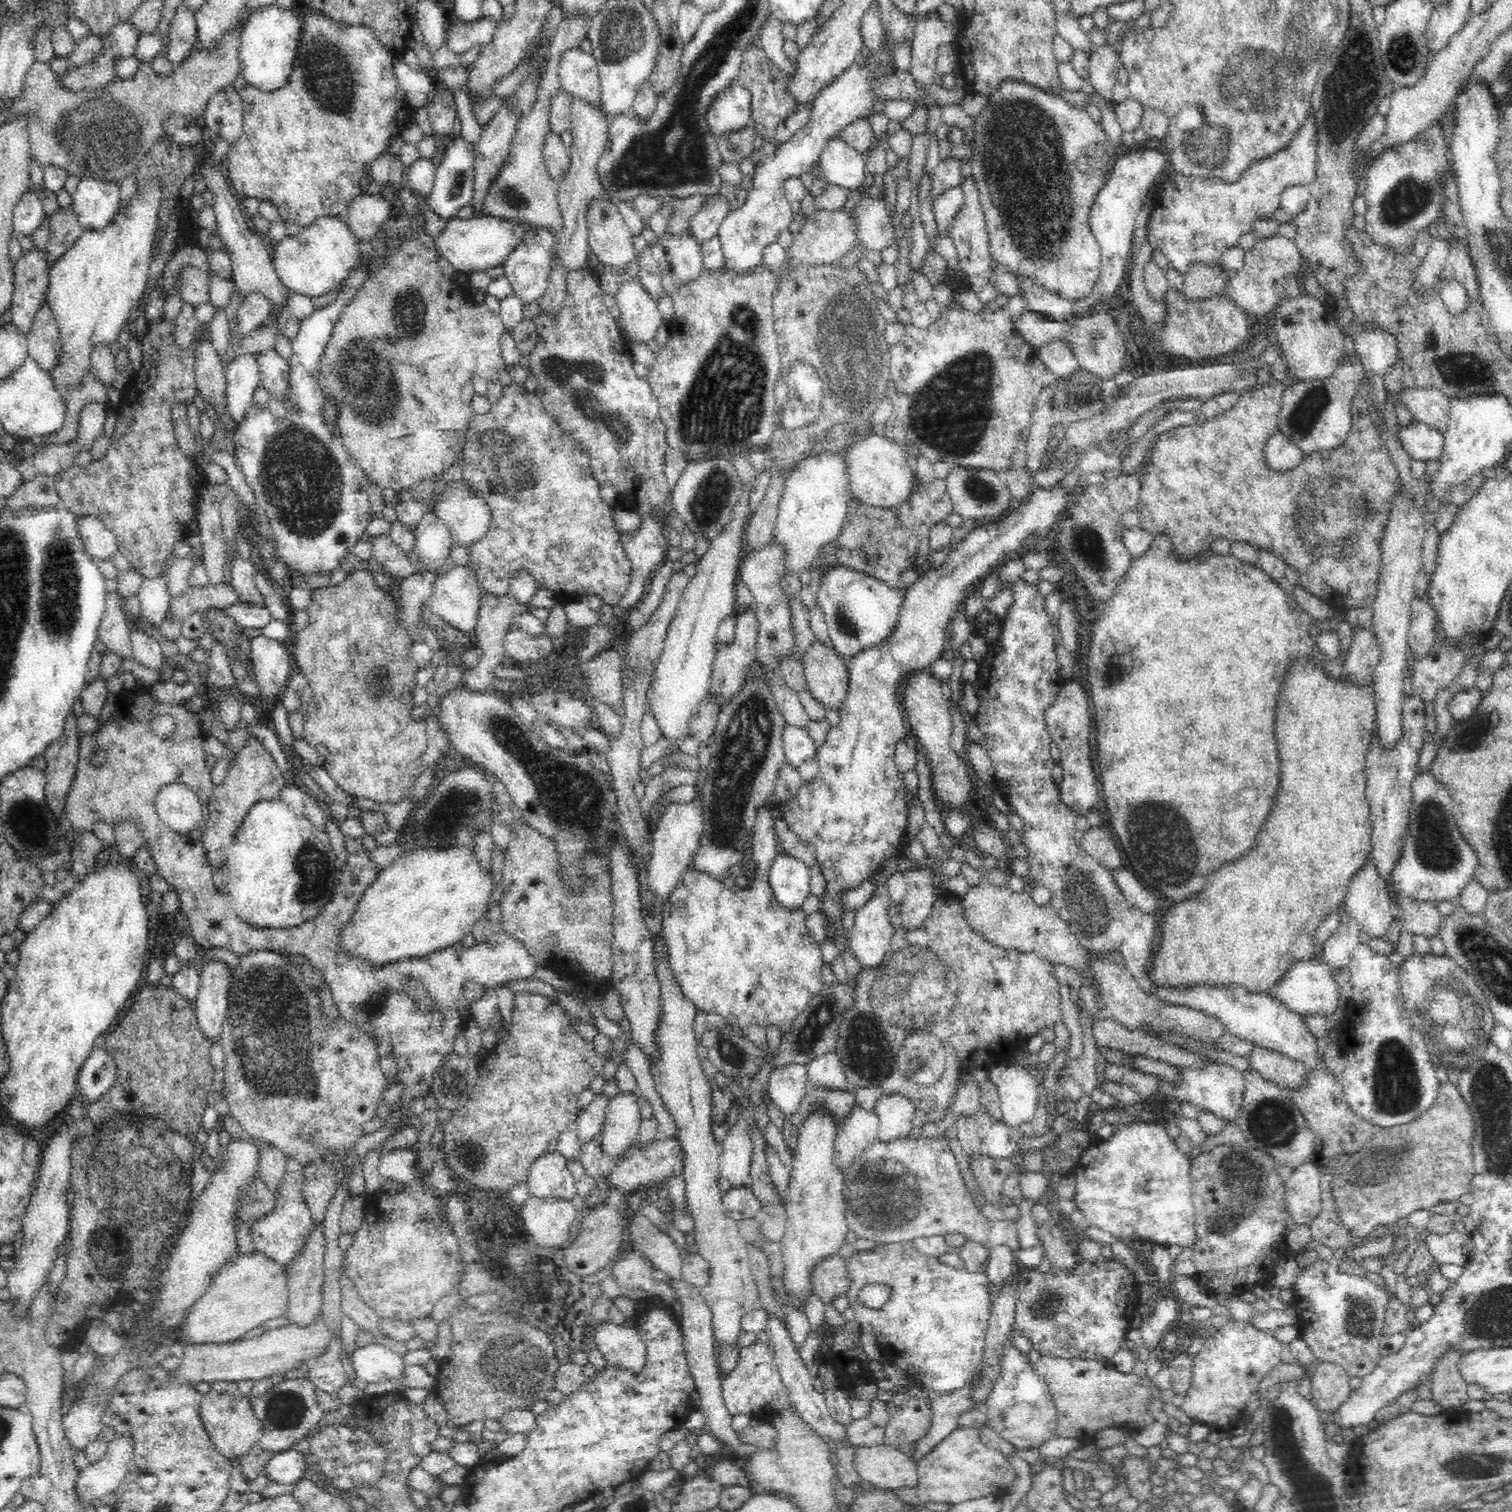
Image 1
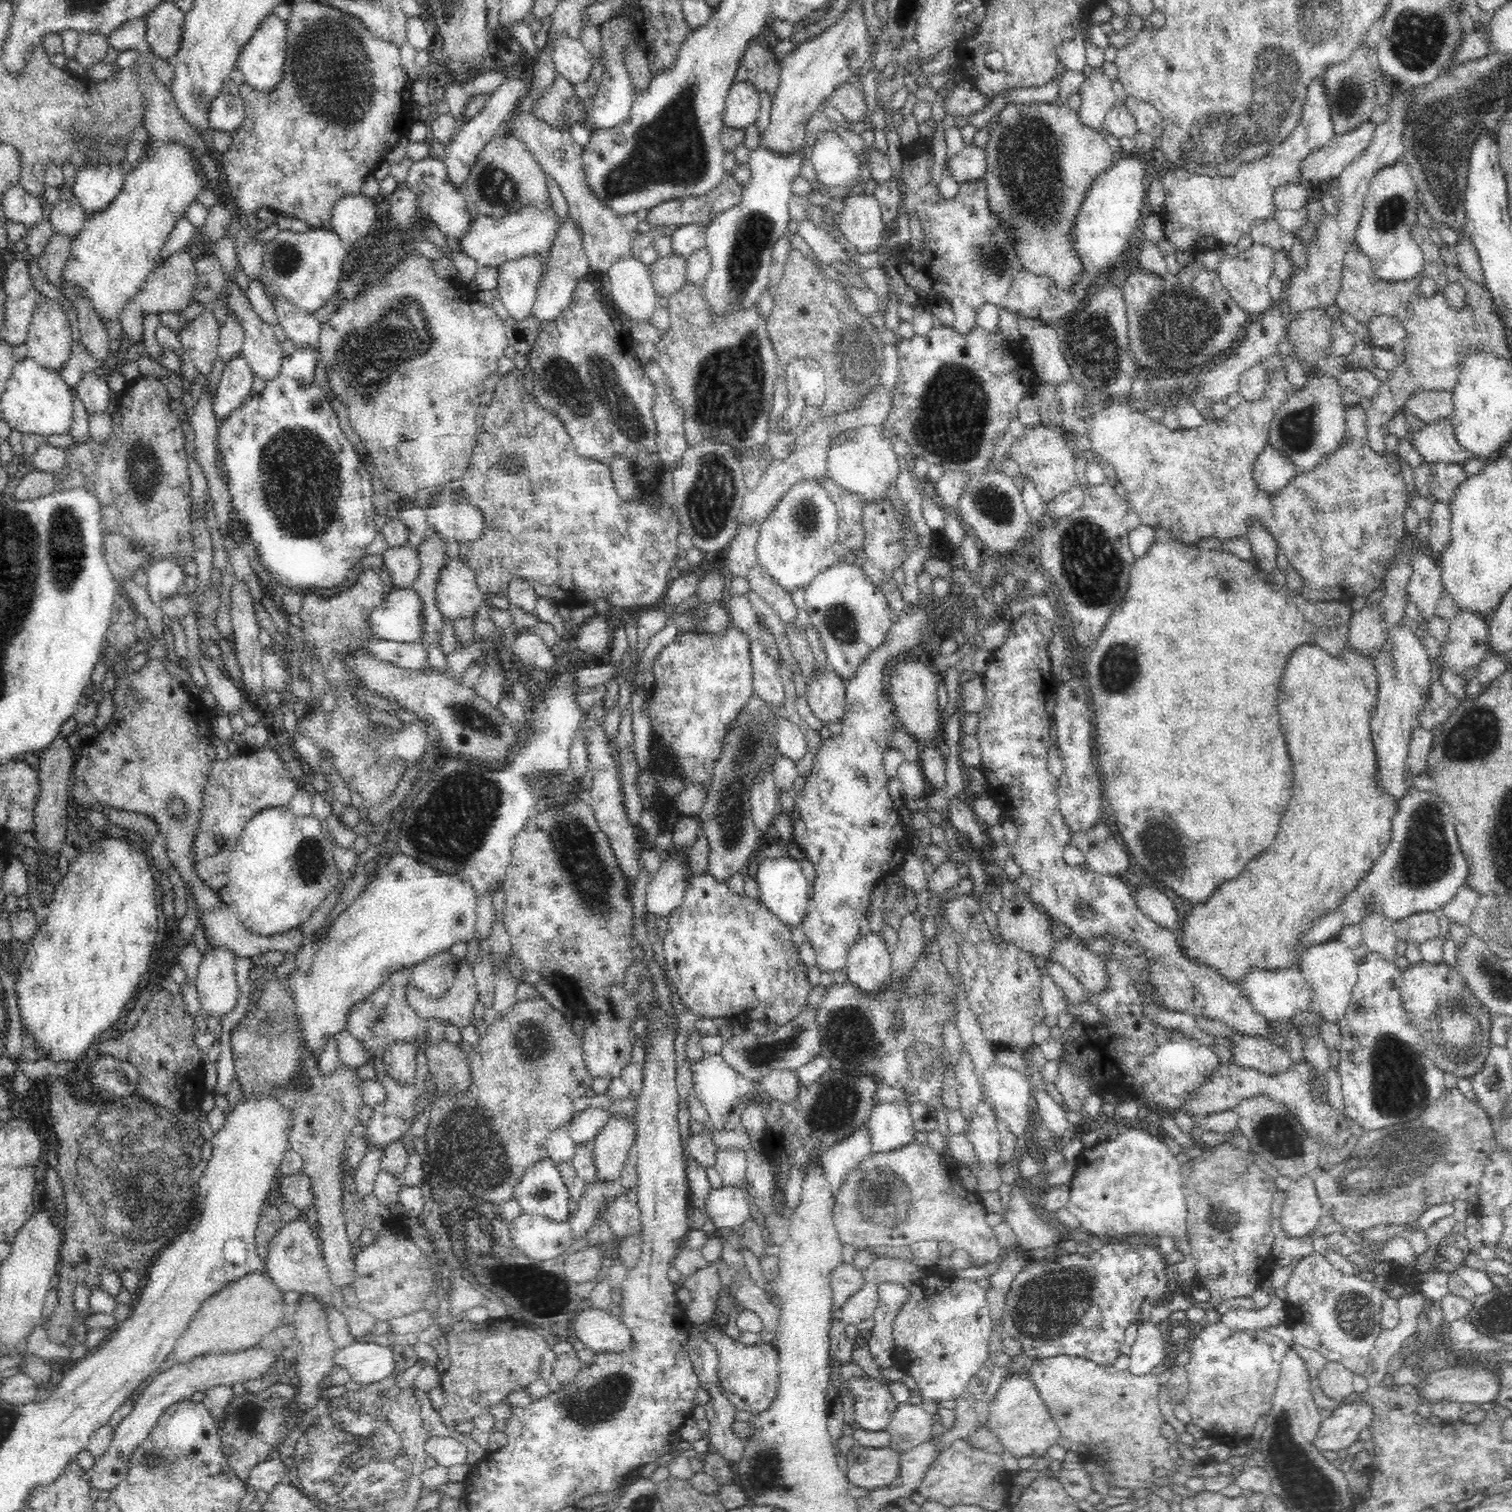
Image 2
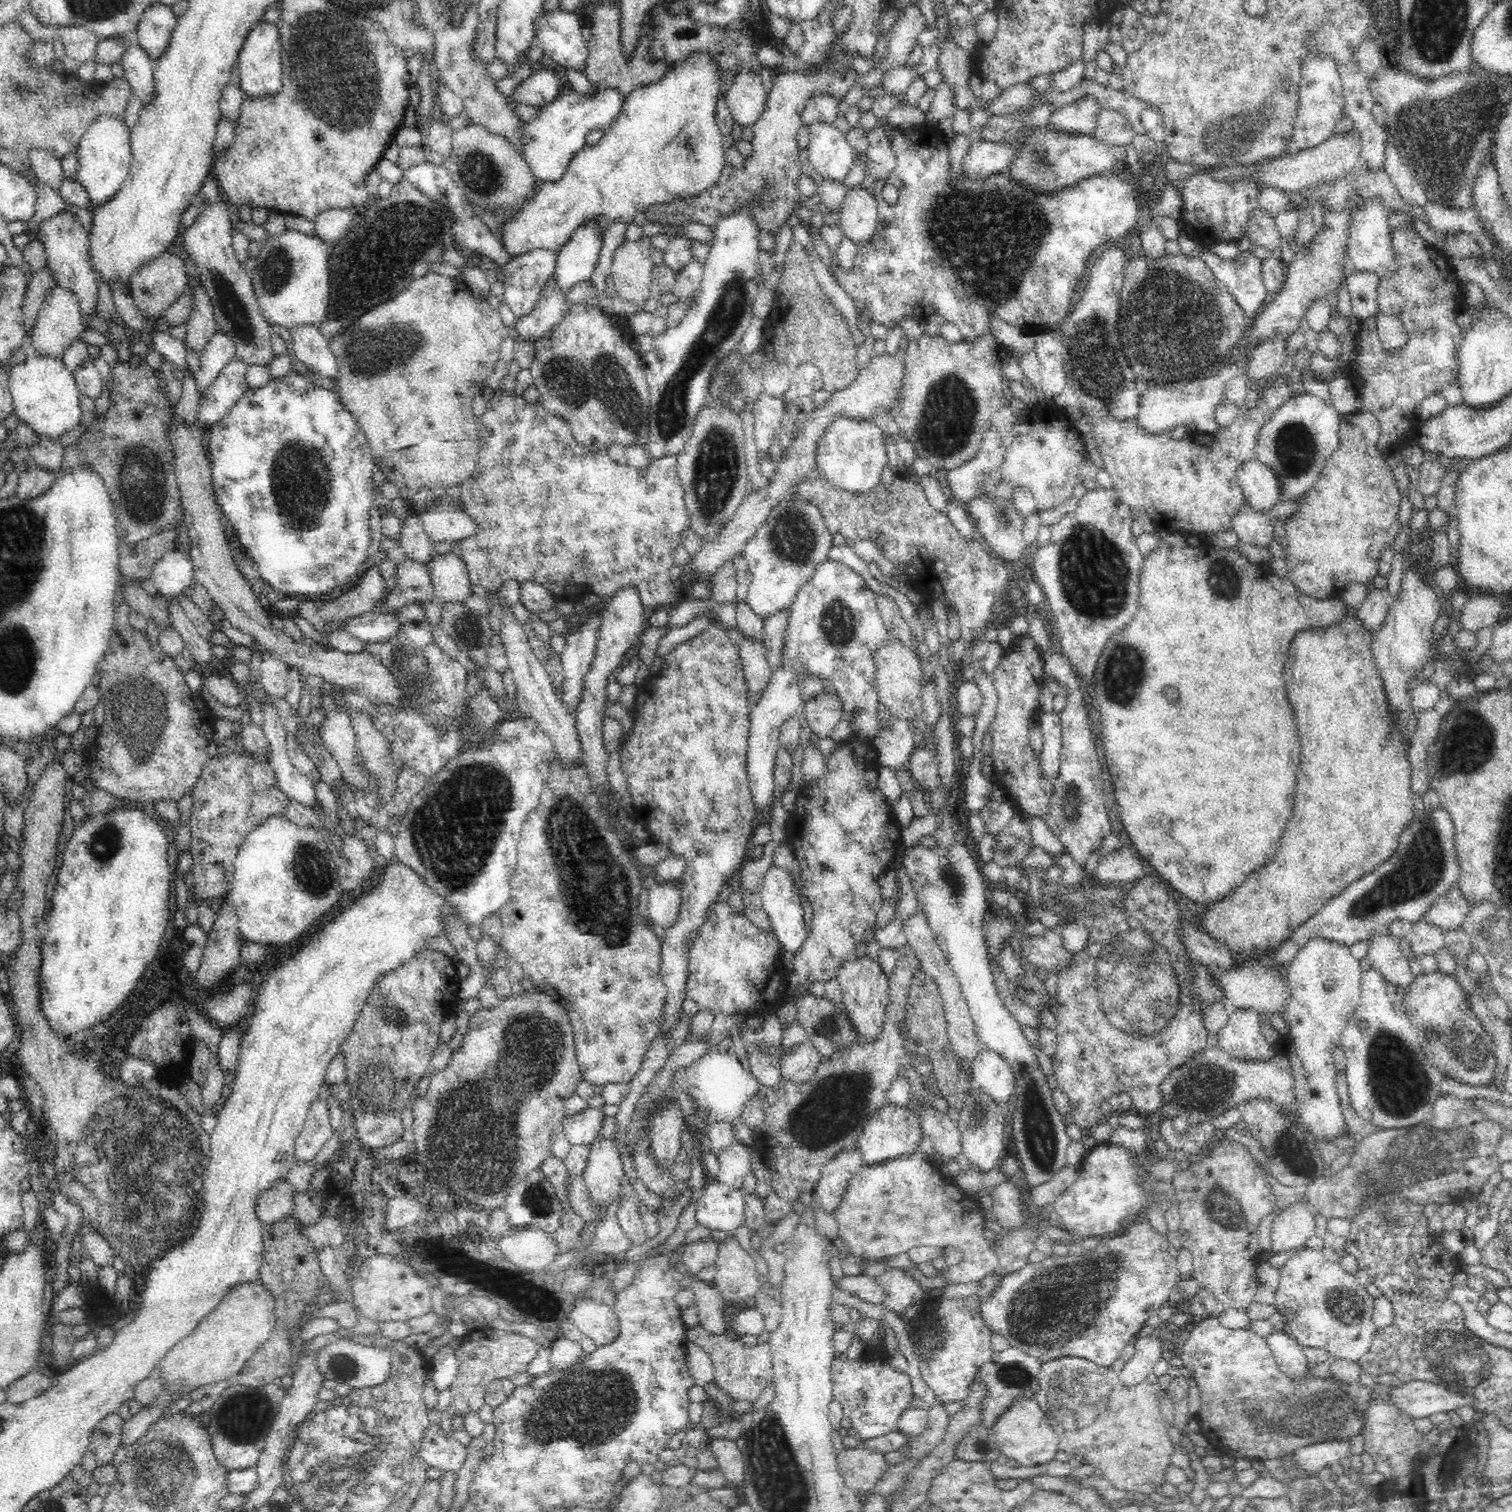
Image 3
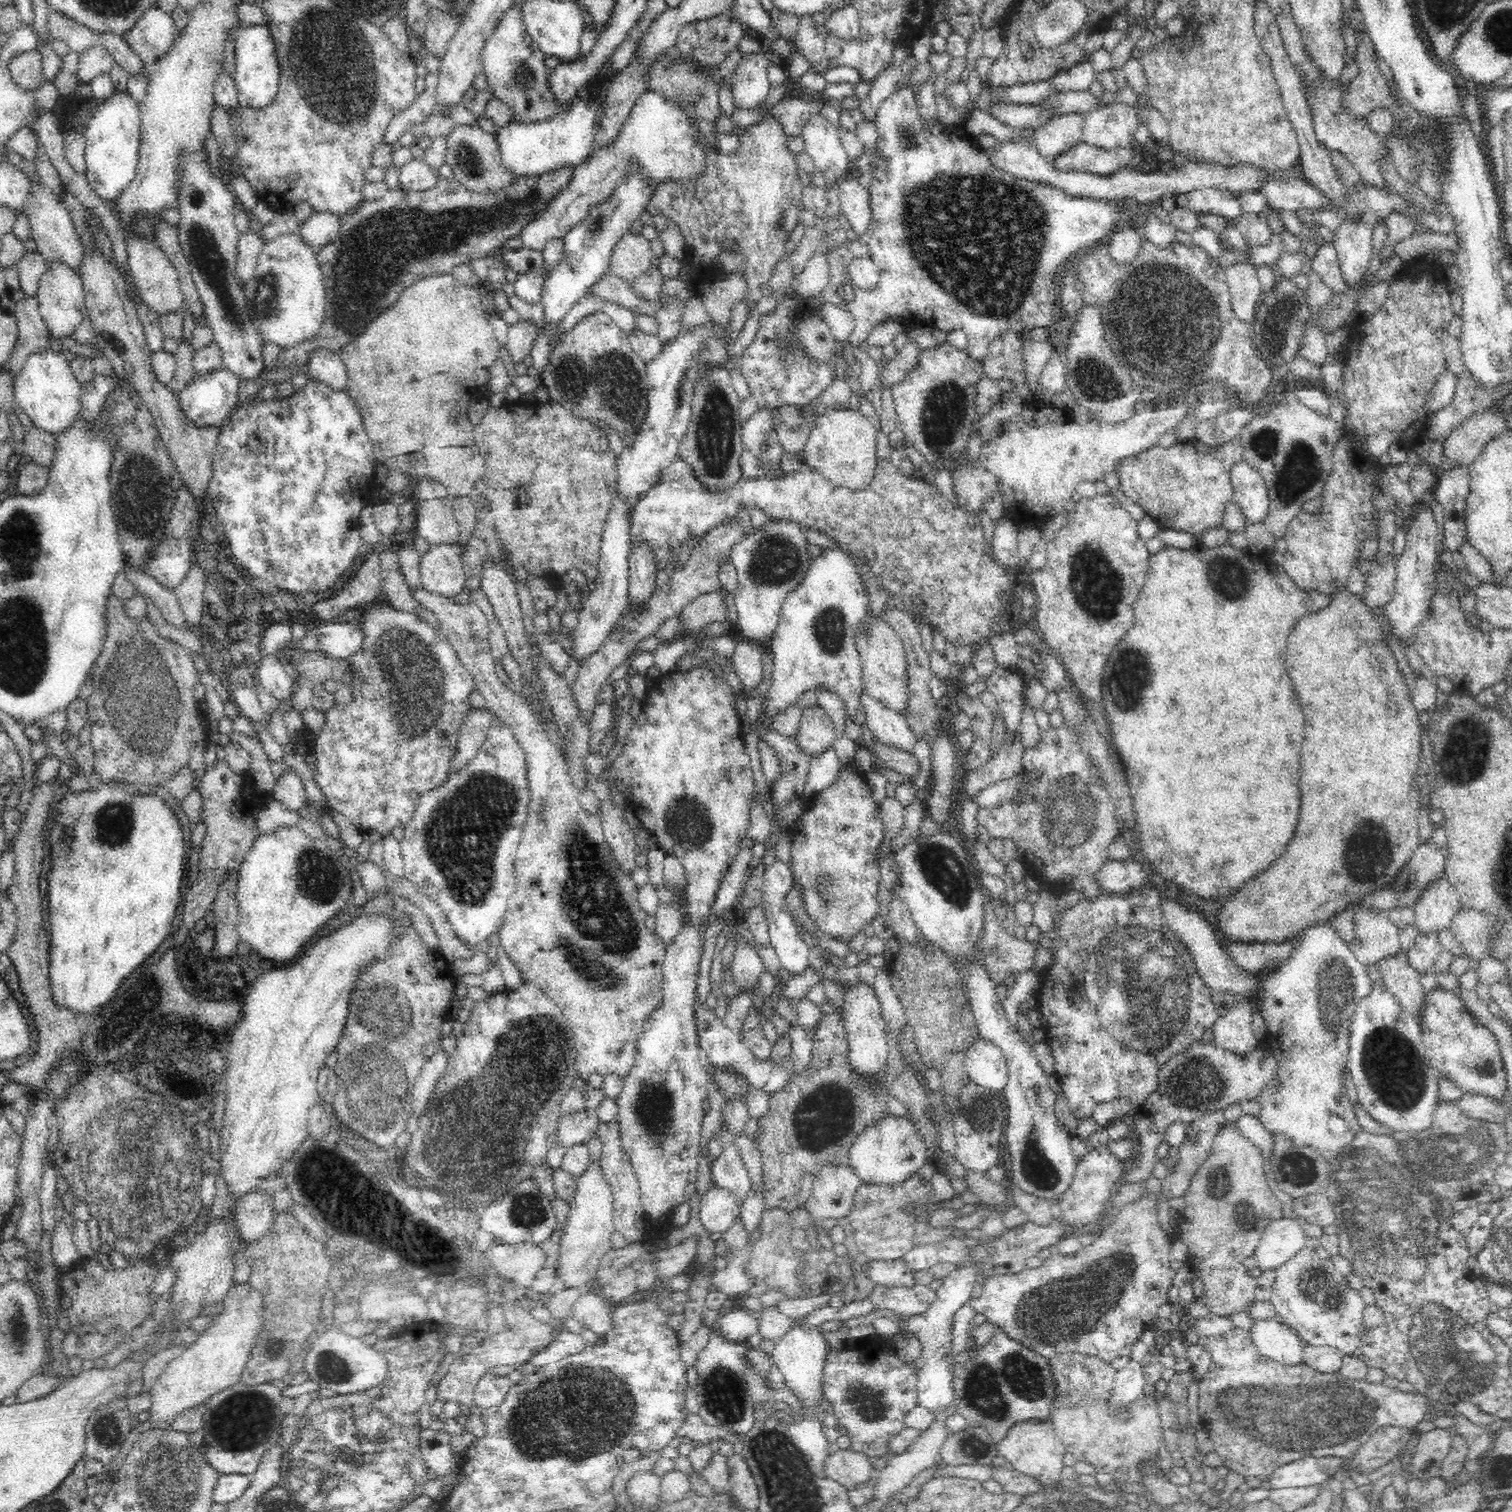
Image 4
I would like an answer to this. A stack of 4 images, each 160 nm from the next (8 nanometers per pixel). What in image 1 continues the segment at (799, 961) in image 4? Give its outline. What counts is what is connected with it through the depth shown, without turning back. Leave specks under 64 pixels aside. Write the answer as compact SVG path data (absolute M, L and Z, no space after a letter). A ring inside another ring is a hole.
M783 851L772 860L768 885L776 903L787 912L801 910L811 894L810 882L810 868L804 862Z

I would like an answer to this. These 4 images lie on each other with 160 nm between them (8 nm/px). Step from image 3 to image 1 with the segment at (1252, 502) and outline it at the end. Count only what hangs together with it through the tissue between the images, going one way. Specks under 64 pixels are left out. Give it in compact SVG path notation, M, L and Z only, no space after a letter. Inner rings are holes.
M1281 432L1270 437L1264 452L1264 462L1272 472L1286 472L1302 462L1304 456L1300 449L1284 439Z

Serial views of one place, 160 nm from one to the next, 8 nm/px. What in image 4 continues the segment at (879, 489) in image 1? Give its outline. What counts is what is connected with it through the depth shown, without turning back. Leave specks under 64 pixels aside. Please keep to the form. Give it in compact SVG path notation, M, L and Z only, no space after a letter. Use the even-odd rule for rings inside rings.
M836 406L834 410L814 420L808 440L801 445L804 450L804 465L815 468L834 486L862 490L875 478L877 434L872 422L860 410L852 411L847 407Z

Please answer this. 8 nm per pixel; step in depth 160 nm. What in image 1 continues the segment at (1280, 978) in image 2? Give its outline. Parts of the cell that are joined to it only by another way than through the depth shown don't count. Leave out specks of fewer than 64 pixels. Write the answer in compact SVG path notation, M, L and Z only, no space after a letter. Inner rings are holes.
M1313 958L1296 961L1280 981L1271 984L1267 989L1264 994L1296 1015L1318 1014L1330 1017L1339 1009L1339 989L1334 976L1331 976L1327 966L1319 964Z

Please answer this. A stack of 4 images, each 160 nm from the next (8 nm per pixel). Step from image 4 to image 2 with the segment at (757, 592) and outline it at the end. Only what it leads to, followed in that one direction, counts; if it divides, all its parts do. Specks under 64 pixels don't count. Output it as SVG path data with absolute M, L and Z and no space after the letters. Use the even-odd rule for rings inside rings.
M817 480L794 485L778 501L773 512L758 528L755 564L761 566L771 582L783 592L806 588L821 571L838 561L832 546L839 540L838 512Z

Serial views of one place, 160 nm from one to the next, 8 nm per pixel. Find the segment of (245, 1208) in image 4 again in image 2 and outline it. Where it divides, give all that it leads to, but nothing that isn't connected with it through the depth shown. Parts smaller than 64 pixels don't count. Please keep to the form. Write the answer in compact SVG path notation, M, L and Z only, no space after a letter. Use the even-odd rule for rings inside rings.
M304 1172L281 1174L267 1196L268 1204L276 1209L280 1200L305 1212L309 1210L313 1204L309 1177Z

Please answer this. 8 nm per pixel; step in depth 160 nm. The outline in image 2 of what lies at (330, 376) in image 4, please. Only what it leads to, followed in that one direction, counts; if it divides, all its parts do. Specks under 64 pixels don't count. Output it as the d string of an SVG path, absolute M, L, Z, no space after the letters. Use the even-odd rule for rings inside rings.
M285 298L278 304L274 304L274 310L278 323L297 350L318 350L320 352L322 322L319 322L318 318L285 302Z

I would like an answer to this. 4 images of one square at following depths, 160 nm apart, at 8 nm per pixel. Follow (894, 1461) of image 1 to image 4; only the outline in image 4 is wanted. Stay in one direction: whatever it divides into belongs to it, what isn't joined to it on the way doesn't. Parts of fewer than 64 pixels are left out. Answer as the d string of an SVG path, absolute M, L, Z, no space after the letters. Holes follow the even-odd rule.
M833 1447L824 1459L823 1472L826 1479L848 1490L868 1482L874 1475L875 1469L865 1454Z

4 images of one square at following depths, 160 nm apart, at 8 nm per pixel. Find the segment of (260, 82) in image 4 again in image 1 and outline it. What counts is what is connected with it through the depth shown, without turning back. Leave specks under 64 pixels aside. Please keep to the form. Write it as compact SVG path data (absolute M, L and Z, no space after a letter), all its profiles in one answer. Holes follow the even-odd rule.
M272 4L252 14L243 26L240 48L238 48L240 73L246 82L264 92L284 86L290 76L291 66L295 60L296 50L298 50L300 32L302 32L301 20L297 12L292 9L278 8Z

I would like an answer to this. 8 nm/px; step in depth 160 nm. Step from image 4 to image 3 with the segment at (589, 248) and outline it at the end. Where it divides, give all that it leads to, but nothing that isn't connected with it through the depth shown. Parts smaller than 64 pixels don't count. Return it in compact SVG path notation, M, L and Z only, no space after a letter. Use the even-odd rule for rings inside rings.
M596 215L584 221L557 251L553 279L555 288L561 294L570 294L578 284L592 280L604 248L605 230L610 222L606 215Z

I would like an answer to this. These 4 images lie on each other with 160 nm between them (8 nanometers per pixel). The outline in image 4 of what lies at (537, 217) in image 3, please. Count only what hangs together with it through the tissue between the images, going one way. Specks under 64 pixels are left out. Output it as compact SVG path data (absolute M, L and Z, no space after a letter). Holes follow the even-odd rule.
M644 92L636 100L628 122L620 130L620 138L612 146L598 148L598 152L592 151L584 163L576 165L573 184L566 191L560 192L556 200L552 200L548 210L538 220L530 222L520 232L522 246L541 251L549 238L564 237L570 227L583 218L592 203L609 197L614 191L616 182L622 178L625 160L632 155L640 157L644 165L644 175L653 182L655 189L666 178L683 182L696 178L703 163L703 150L697 142L699 134L692 119L677 104L668 102L658 92Z

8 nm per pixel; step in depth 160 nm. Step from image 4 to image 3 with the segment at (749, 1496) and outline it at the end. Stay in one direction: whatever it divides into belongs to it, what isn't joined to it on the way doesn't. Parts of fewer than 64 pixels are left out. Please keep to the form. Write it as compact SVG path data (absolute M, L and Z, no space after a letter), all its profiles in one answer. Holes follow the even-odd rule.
M712 1438L707 1444L712 1448L717 1458L718 1468L724 1474L726 1481L734 1484L738 1493L744 1491L746 1469L737 1443L725 1438L716 1438L716 1440Z

